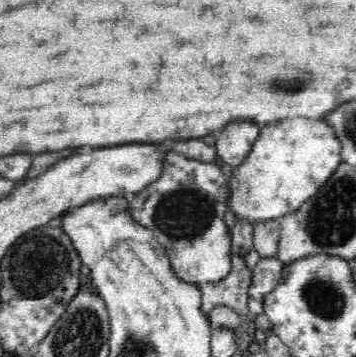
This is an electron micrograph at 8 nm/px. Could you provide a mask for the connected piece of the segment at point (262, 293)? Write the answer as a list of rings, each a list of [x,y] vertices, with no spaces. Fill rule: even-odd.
[[[268,257],[260,259],[260,263],[254,267],[254,279],[250,287],[250,299],[254,301],[266,301],[270,291],[278,287],[278,281],[282,281],[282,271],[286,263],[280,261],[278,257]]]

